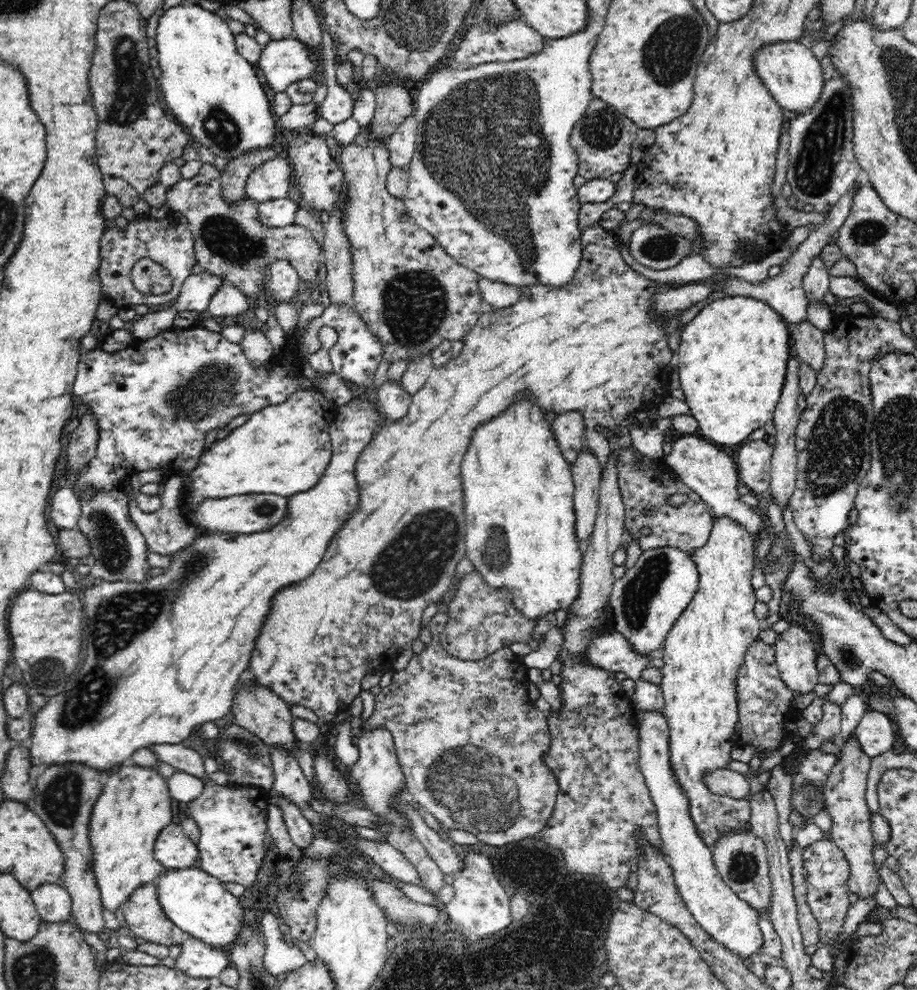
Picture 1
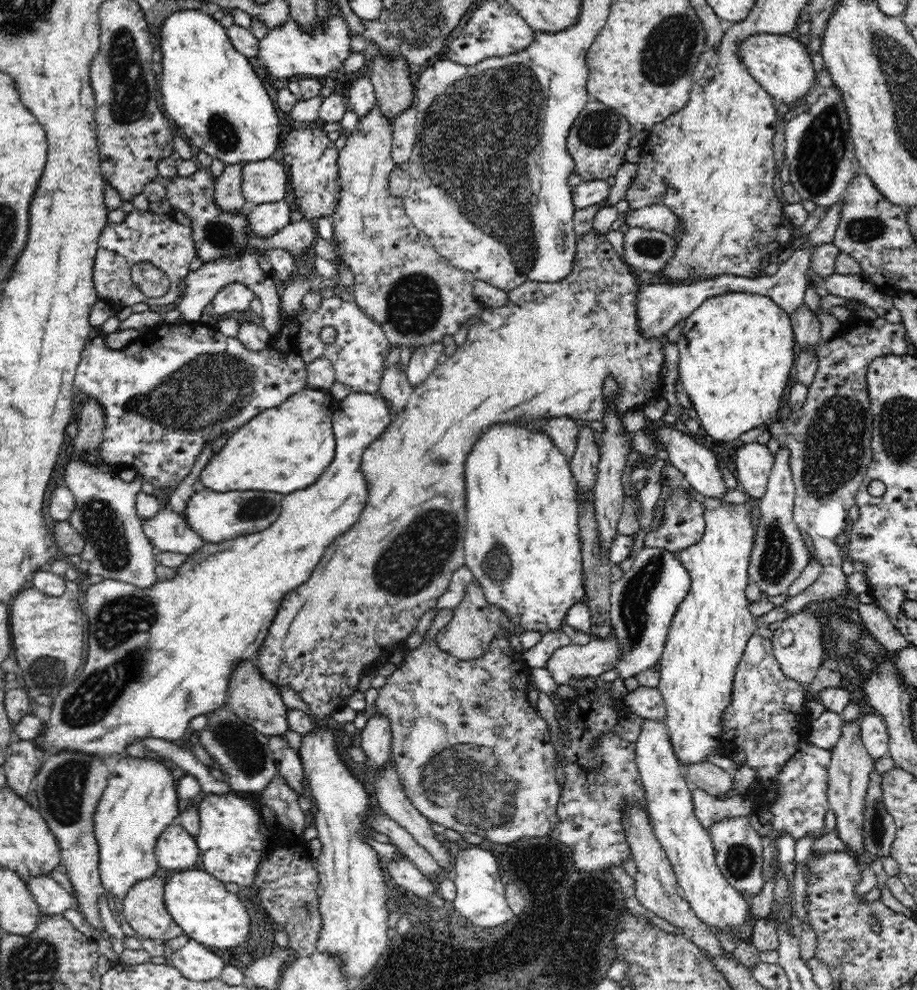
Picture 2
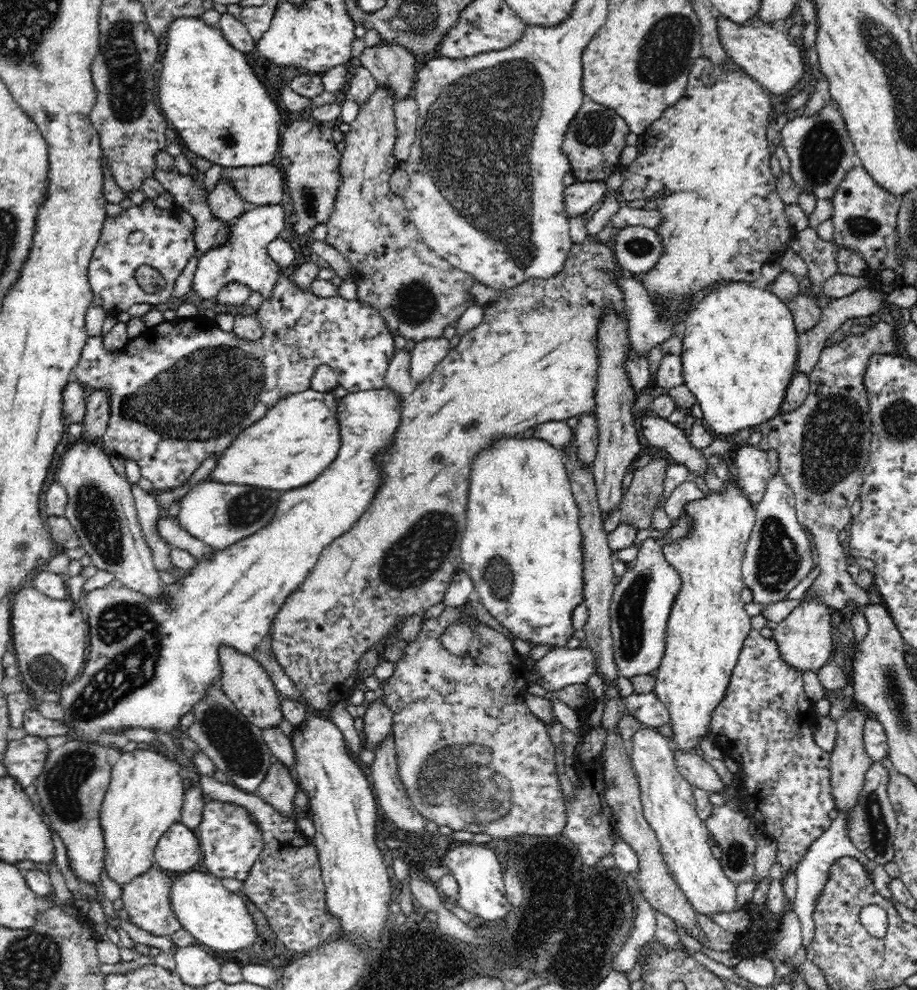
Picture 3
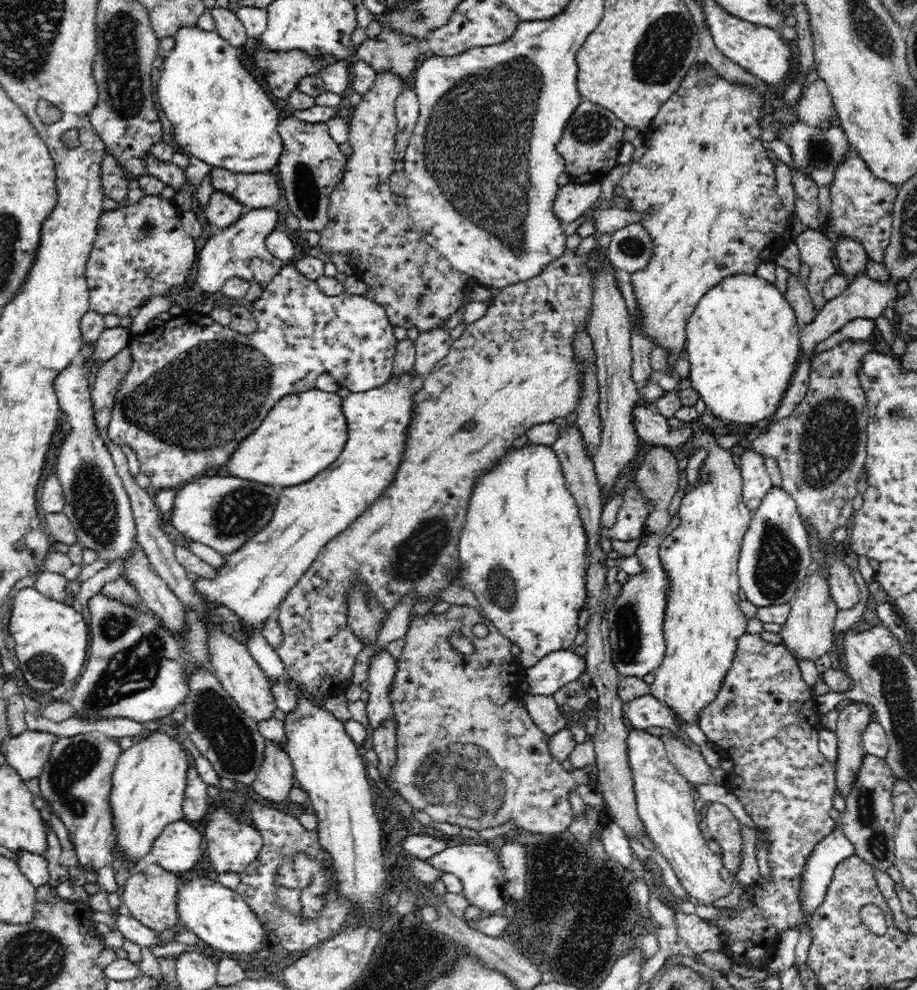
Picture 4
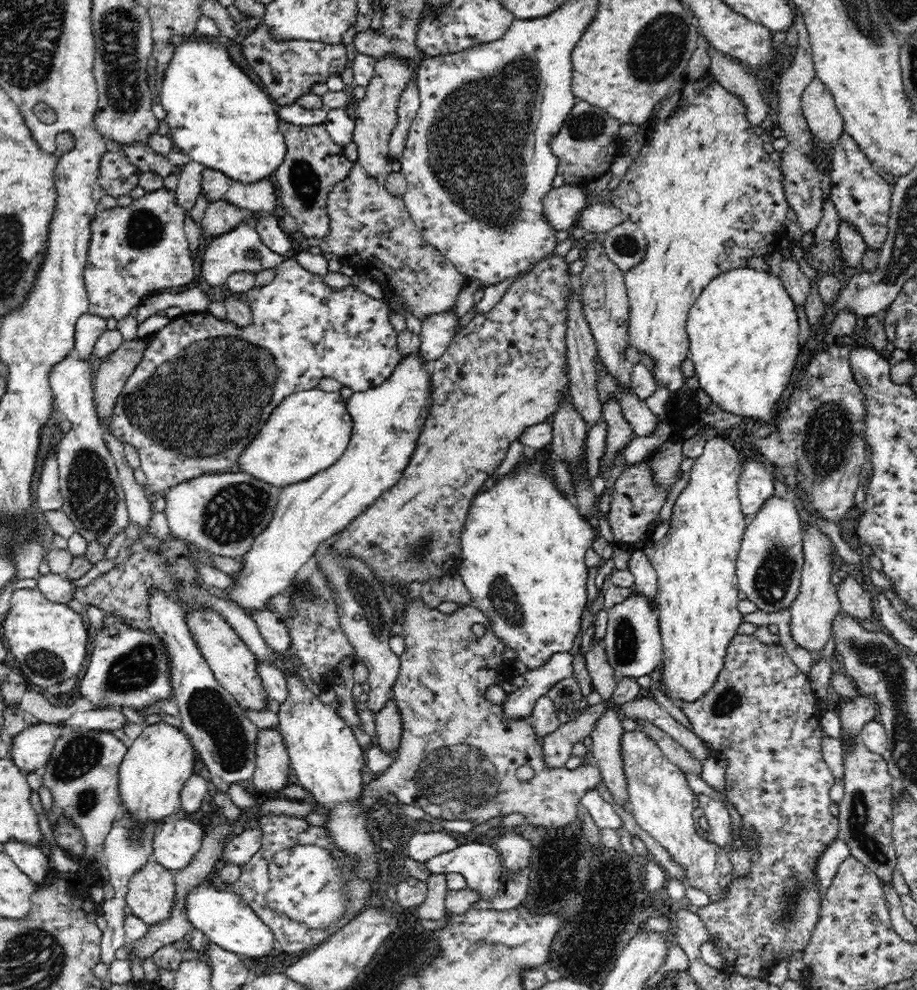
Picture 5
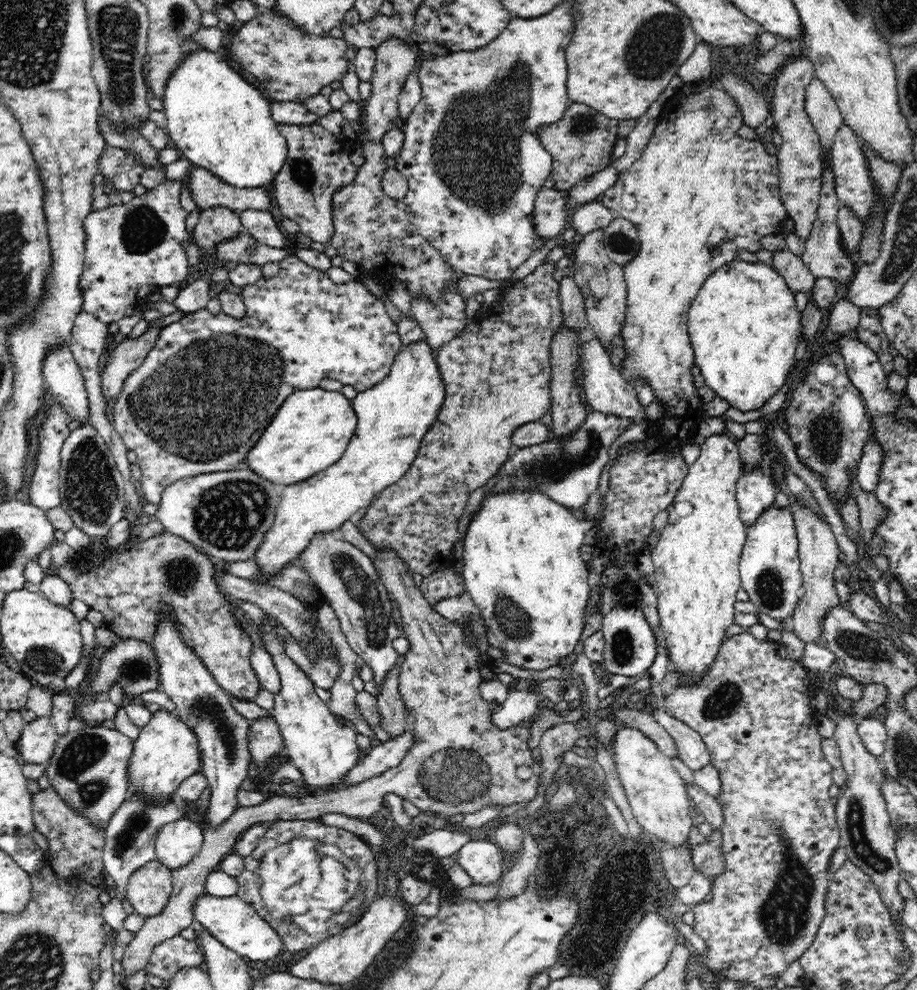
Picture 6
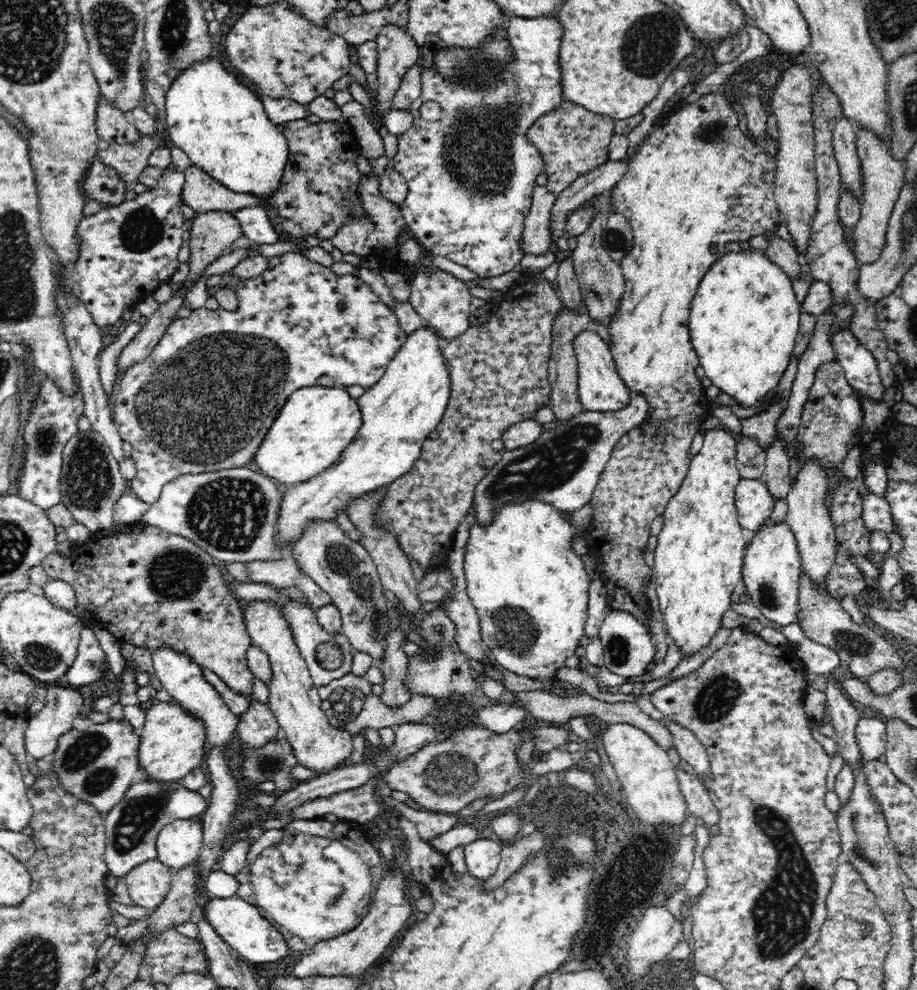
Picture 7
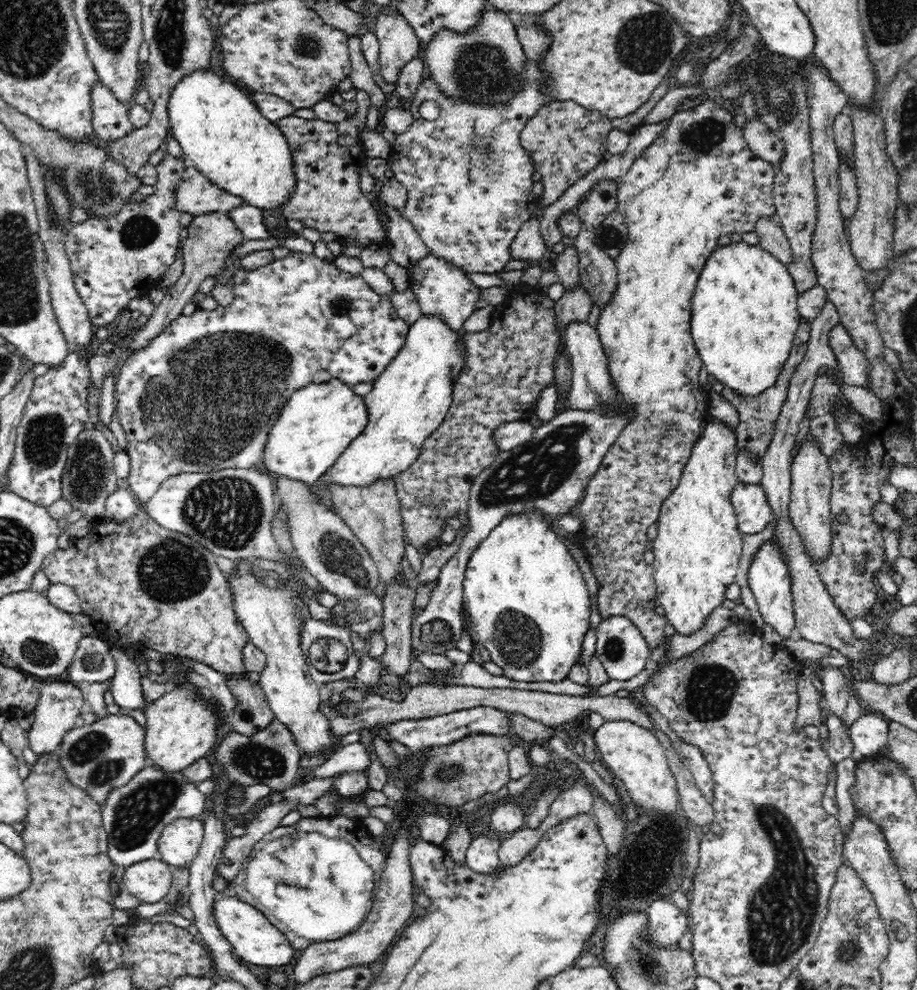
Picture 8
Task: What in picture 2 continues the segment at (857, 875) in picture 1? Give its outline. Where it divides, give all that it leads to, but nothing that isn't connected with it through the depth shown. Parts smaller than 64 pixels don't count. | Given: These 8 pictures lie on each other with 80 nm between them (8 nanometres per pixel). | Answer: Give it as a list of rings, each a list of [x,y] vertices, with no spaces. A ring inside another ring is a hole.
[[[859,721],[842,724],[842,734],[836,746],[831,750],[832,758],[829,764],[829,781],[827,788],[830,810],[836,816],[838,838],[847,846],[849,855],[856,861],[858,867],[864,868],[862,857],[865,854],[864,835],[862,835],[862,822],[864,822],[864,796],[866,796],[870,774],[874,771],[874,759],[864,746],[861,739]]]

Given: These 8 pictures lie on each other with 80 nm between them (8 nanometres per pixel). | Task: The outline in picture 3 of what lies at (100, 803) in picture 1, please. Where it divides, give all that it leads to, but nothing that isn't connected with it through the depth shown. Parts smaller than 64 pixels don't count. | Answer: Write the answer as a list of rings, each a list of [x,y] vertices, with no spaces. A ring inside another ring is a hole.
[[[150,747],[122,753],[111,768],[109,787],[101,804],[101,829],[105,840],[105,869],[118,887],[123,888],[135,877],[146,875],[153,868],[154,850],[159,838],[172,824],[179,822],[186,792],[184,777],[179,775],[181,770],[174,758],[151,750]]]

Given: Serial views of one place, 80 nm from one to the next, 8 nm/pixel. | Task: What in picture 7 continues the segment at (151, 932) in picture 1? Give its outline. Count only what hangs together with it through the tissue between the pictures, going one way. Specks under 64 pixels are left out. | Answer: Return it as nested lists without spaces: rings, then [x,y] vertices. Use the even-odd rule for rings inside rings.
[[[157,858],[135,866],[125,877],[134,905],[156,911],[170,891],[173,874],[174,871]]]

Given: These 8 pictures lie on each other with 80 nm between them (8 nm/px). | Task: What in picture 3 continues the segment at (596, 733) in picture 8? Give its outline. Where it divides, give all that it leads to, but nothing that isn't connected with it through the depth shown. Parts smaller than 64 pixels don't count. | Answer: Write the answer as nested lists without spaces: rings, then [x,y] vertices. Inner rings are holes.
[[[641,726],[628,745],[631,763],[638,779],[640,800],[642,801],[642,815],[646,817],[650,827],[654,829],[658,843],[660,843],[660,851],[662,851],[664,861],[666,861],[669,872],[678,884],[680,891],[687,897],[688,903],[693,907],[695,913],[700,915],[738,911],[736,902],[737,886],[726,877],[719,860],[712,853],[708,827],[705,825],[705,821],[697,815],[693,795],[694,786],[684,780],[684,777],[678,771],[676,759],[674,759],[674,753],[672,752],[672,741],[658,733],[655,728]]]

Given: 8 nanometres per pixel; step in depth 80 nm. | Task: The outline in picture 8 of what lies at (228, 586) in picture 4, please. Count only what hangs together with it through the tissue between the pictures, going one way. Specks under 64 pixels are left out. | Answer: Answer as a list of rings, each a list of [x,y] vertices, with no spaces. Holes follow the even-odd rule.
[[[420,316],[409,326],[405,345],[398,351],[384,372],[373,381],[373,388],[365,394],[364,403],[368,409],[368,426],[361,436],[354,439],[344,453],[318,480],[311,484],[313,496],[322,500],[322,494],[328,490],[328,484],[342,486],[368,486],[380,478],[392,478],[406,469],[419,458],[422,445],[441,425],[450,410],[455,378],[465,361],[465,352],[461,341],[462,333],[454,332],[439,316]]]

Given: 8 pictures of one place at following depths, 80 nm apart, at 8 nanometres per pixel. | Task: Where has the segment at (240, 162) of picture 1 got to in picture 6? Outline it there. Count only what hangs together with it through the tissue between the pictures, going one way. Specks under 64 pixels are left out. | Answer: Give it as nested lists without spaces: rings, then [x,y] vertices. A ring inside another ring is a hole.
[[[223,206],[202,210],[192,234],[201,248],[201,264],[211,260],[214,247],[219,242],[235,237],[242,230],[244,228],[240,220],[240,213]]]

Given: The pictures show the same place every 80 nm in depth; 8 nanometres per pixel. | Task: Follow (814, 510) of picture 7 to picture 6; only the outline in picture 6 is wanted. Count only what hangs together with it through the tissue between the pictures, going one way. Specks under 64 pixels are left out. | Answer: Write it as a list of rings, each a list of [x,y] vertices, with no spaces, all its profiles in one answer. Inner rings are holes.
[[[796,498],[790,503],[794,515],[795,530],[798,539],[798,554],[801,564],[801,573],[804,588],[797,607],[790,618],[790,627],[799,638],[801,644],[820,643],[822,636],[822,622],[826,612],[834,606],[840,605],[840,598],[834,588],[833,572],[838,566],[842,553],[836,543],[836,538],[827,520],[822,521],[818,515],[812,513],[804,501]]]

